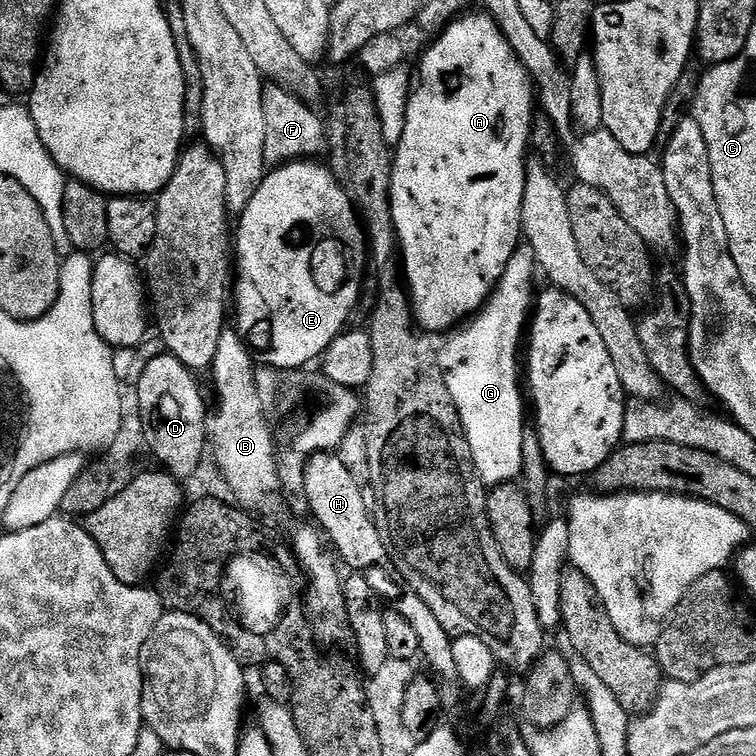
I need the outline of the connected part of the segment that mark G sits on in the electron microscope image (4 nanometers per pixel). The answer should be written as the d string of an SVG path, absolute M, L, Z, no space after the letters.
M526 242L521 243L510 262L506 262L506 270L488 297L488 303L438 352L446 390L450 392L450 398L454 398L464 437L468 439L472 465L480 483L485 486L513 483L524 470L522 446L526 435L526 400L520 397L522 378L516 374L516 351L519 348L521 351L522 335L534 308L532 279L535 276L538 276L538 265L534 250Z

